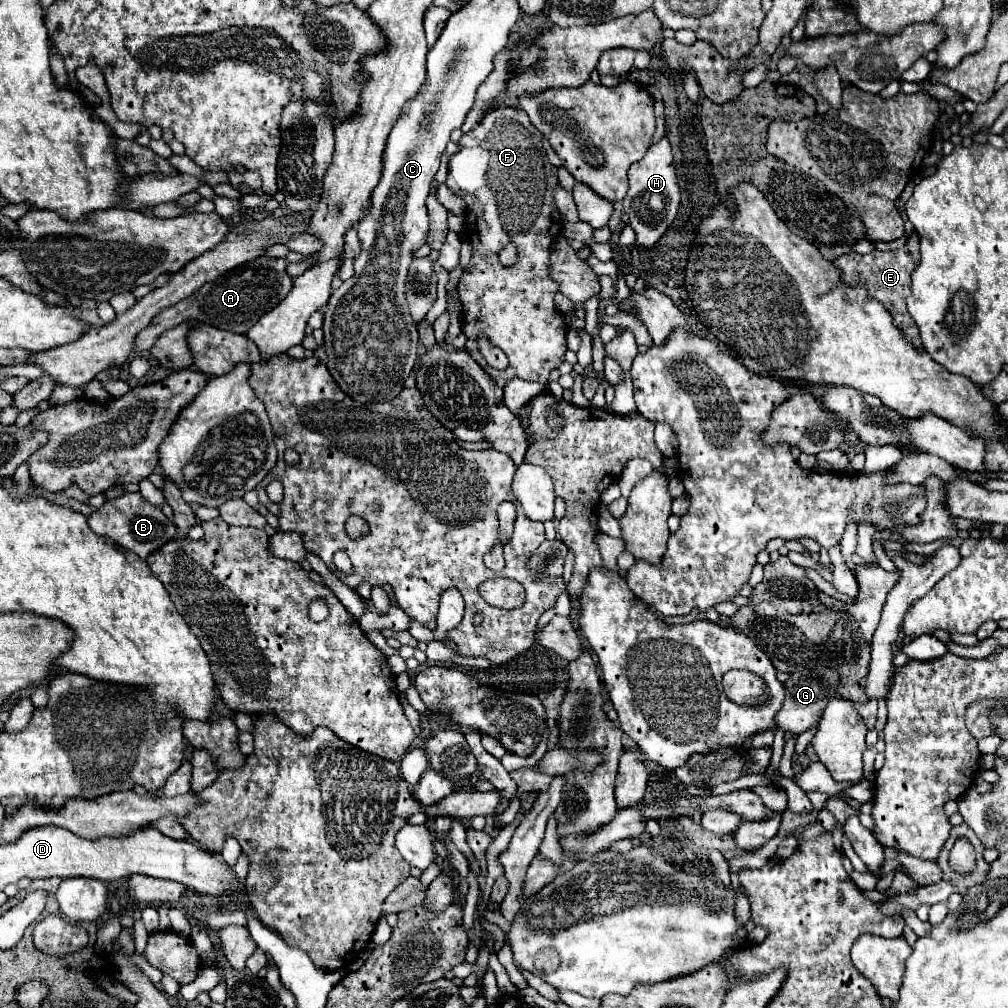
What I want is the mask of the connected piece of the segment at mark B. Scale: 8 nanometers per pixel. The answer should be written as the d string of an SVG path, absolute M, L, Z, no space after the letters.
M125 492L119 498L107 500L99 510L95 510L87 518L89 528L97 536L111 538L115 544L119 544L125 550L135 552L139 558L147 558L153 550L161 548L165 542L175 538L175 524L161 512L161 508L149 504L139 492Z

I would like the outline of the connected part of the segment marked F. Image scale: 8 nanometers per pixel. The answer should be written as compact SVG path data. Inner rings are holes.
M519 108L485 114L485 118L461 138L459 146L463 144L483 148L485 154L483 162L455 162L459 168L447 174L447 188L469 206L465 234L473 246L473 256L457 284L463 304L461 332L467 336L465 350L501 388L509 378L547 384L549 372L565 360L567 352L567 326L553 302L559 284L549 274L551 244L563 228L561 214L553 202L557 168L549 164L541 148L541 132ZM507 242L517 246L517 262L513 266L499 262L499 252ZM479 332L487 334L491 346L505 352L509 358L505 370L495 370L483 362L475 342Z

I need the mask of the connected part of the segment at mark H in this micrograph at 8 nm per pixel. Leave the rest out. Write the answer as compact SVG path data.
M667 138L655 142L647 154L629 168L629 192L623 198L623 210L629 216L629 226L635 230L637 244L651 248L665 234L679 212L681 188L677 182L675 160L671 154L671 144Z

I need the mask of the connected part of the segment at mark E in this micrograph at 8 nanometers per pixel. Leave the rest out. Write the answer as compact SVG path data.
M913 232L913 234L909 234L909 240L905 242L905 246L899 250L889 250L889 252L873 250L873 252L863 254L863 256L849 252L849 254L839 256L835 260L835 266L843 272L843 280L847 284L861 284L869 290L869 294L873 298L881 300L881 304L893 316L895 324L905 332L905 336L909 336L909 342L913 342L917 348L923 348L921 338L919 338L919 330L917 330L917 326L915 326L915 322L913 322L913 318L905 306L905 300L911 294L911 272L915 270L917 262L919 262L919 238Z

